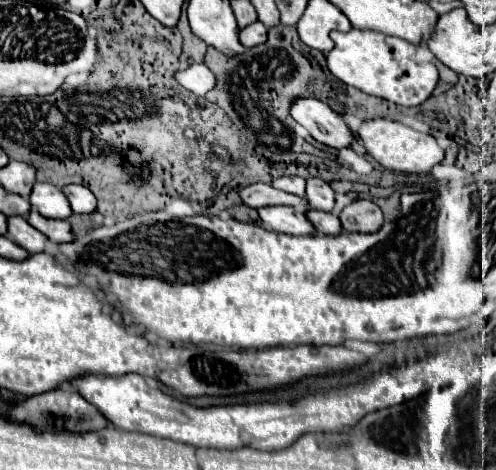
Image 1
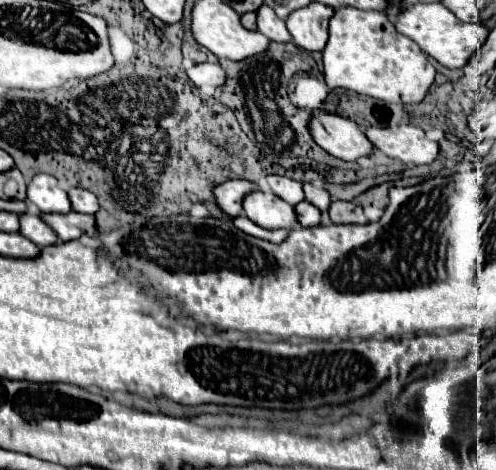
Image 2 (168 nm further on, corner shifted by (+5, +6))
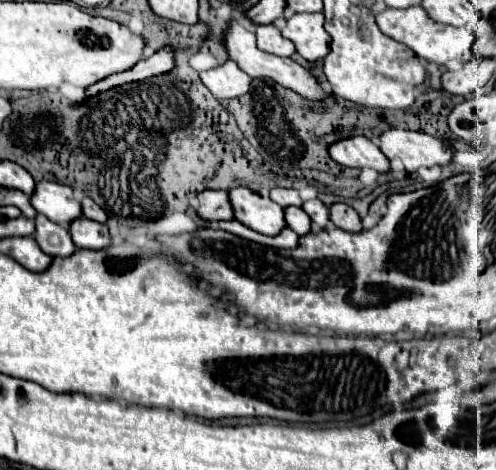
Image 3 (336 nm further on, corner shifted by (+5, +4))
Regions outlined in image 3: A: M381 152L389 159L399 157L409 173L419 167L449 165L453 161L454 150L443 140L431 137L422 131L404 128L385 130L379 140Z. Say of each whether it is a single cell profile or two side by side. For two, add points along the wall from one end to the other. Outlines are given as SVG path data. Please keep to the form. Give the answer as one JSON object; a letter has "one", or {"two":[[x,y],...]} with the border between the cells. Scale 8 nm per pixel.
{"A":"one"}

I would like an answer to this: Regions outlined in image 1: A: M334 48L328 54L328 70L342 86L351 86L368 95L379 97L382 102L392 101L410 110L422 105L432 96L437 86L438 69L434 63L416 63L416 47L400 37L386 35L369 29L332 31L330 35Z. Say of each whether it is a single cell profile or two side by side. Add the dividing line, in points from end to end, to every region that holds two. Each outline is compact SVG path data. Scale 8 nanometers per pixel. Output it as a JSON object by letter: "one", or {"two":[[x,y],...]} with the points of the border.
{"A":"one"}

